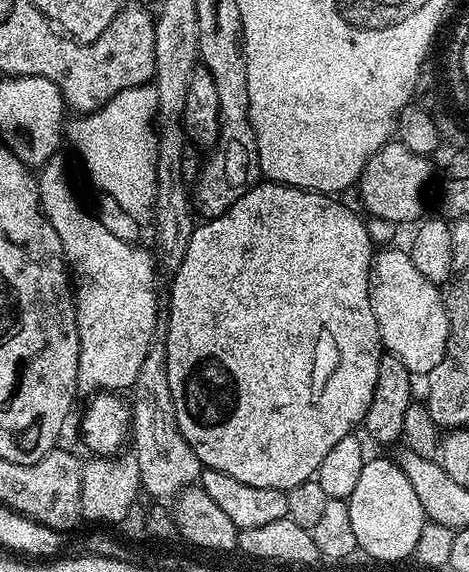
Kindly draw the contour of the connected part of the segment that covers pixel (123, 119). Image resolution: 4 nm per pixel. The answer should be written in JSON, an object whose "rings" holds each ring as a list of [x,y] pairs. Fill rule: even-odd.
{"rings":[[[145,85],[118,93],[97,111],[81,114],[66,127],[66,139],[76,146],[88,175],[103,194],[114,197],[126,213],[143,220],[156,198],[156,89]]]}

